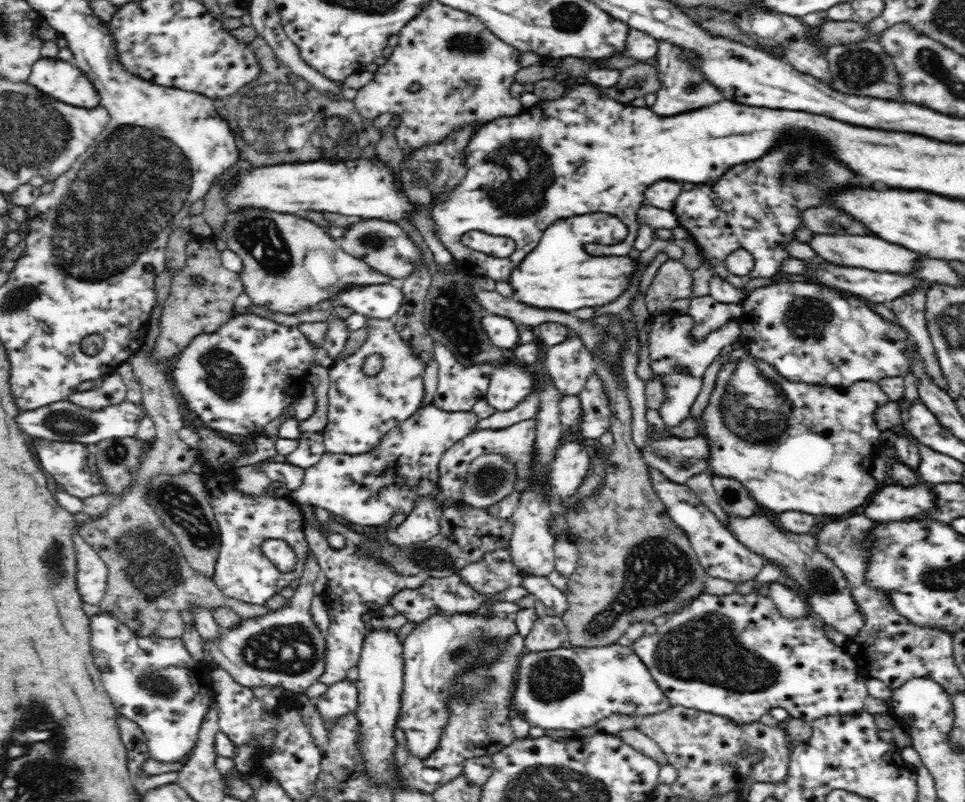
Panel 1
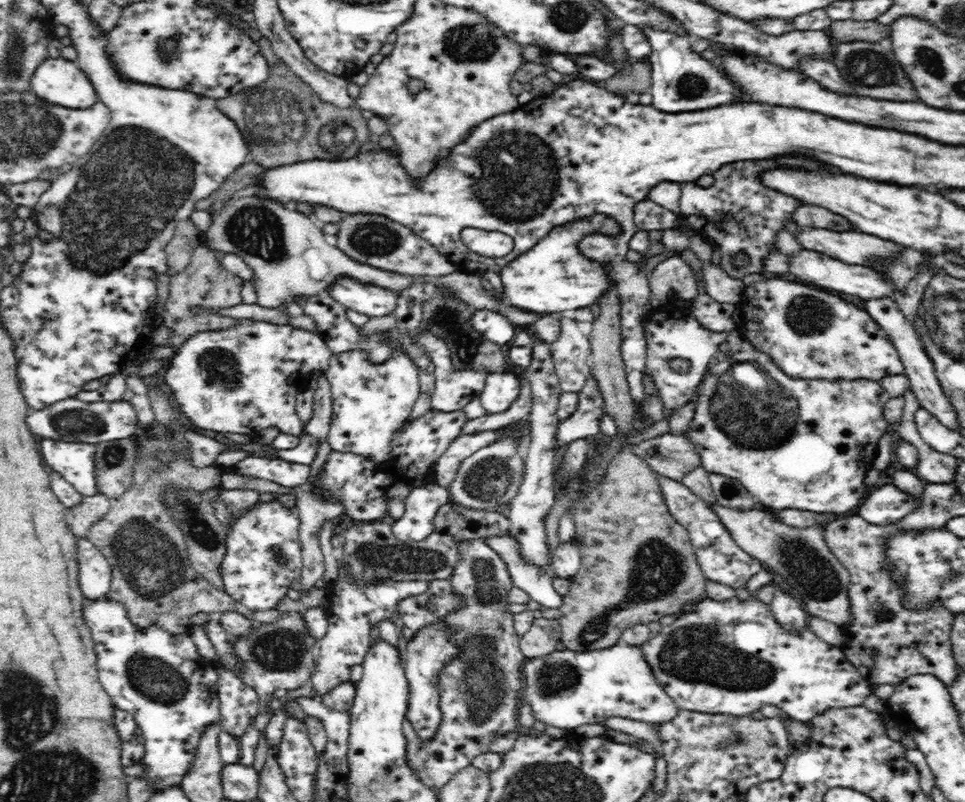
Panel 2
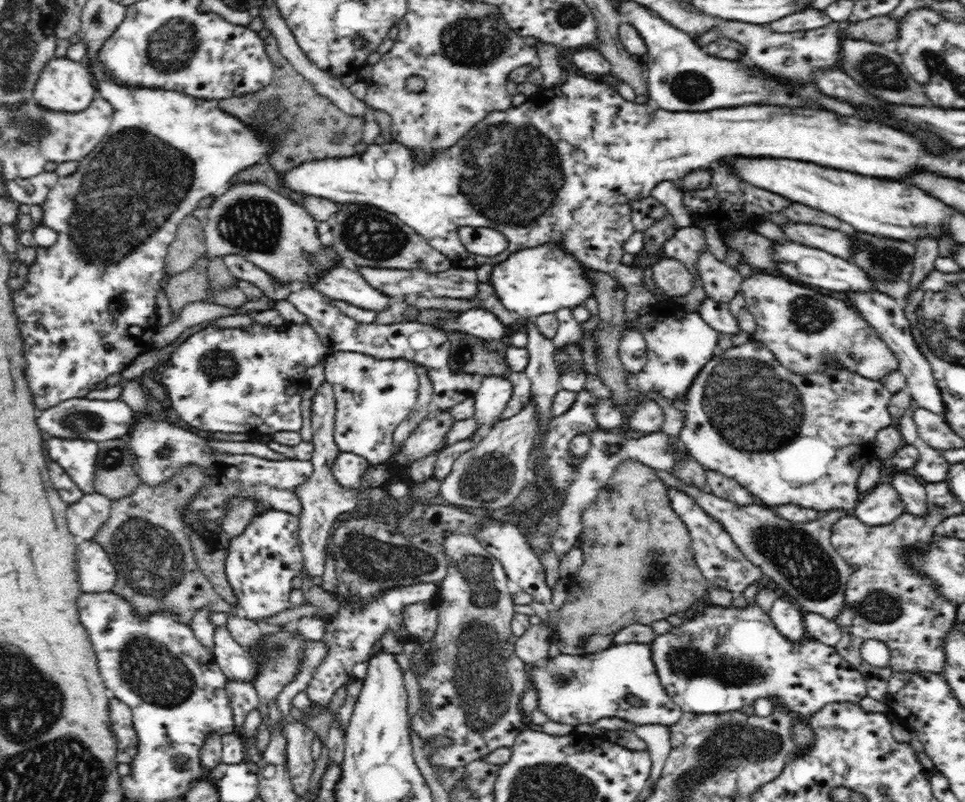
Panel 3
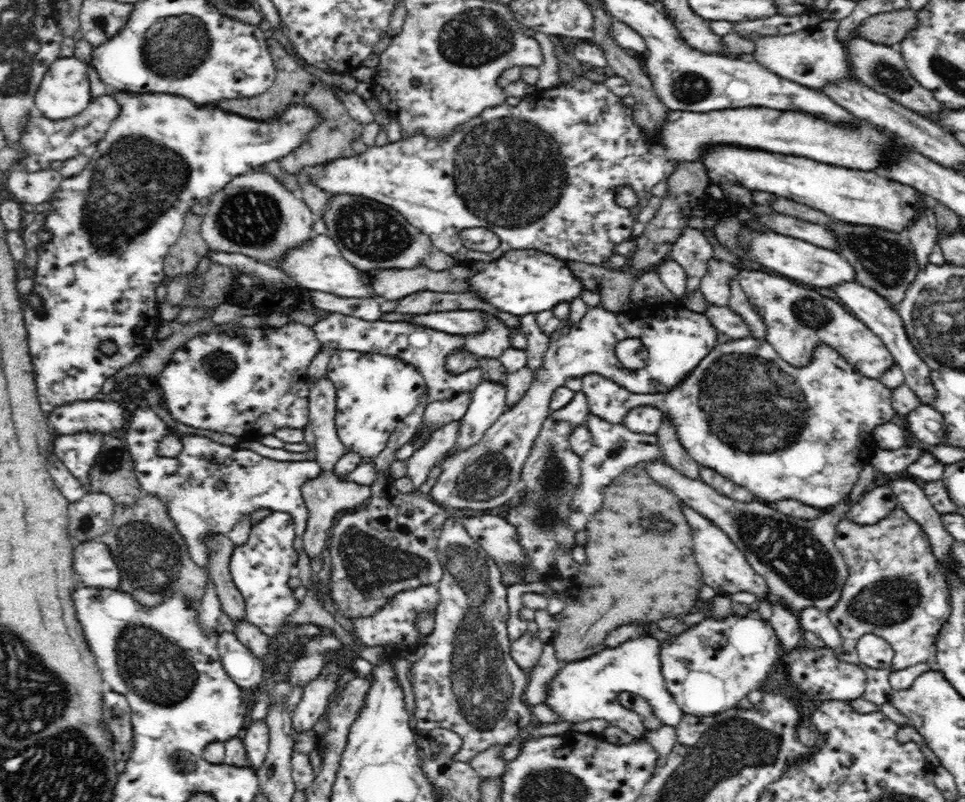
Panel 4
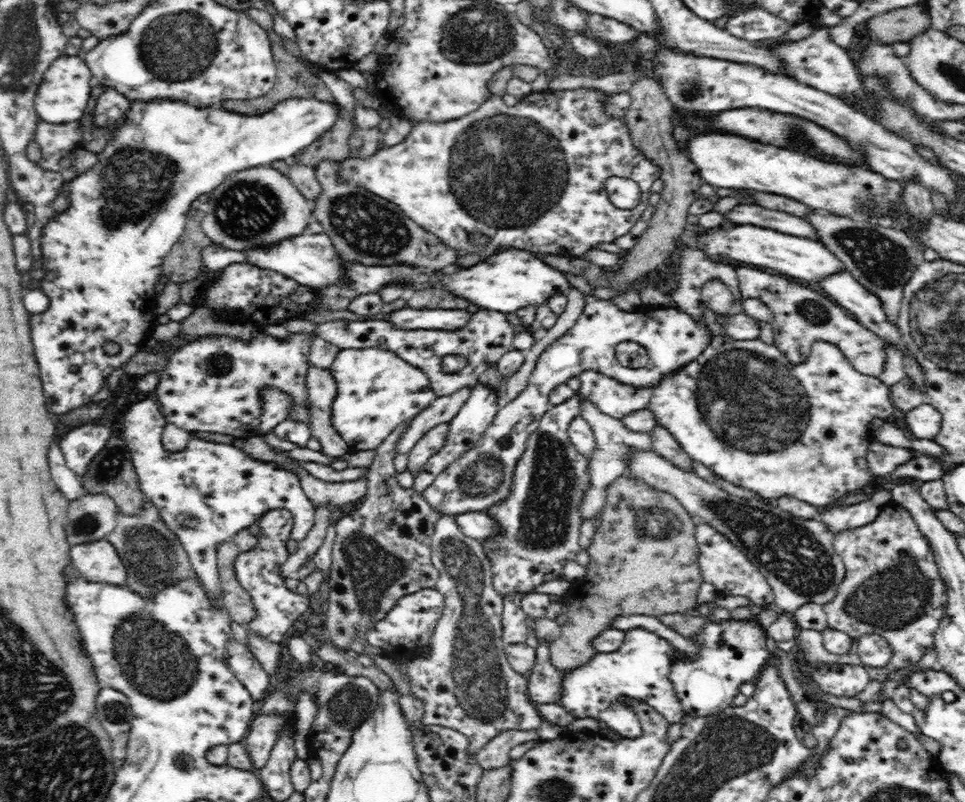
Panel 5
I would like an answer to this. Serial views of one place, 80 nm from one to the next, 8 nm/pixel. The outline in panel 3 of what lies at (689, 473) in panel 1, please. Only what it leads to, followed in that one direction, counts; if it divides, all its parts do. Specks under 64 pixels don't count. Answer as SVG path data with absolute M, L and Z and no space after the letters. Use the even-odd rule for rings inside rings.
M596 430L590 435L591 448L578 461L577 476L573 483L568 486L568 496L563 499L558 508L556 521L556 532L553 536L553 548L556 551L556 556L564 556L570 548L576 546L577 538L580 536L582 528L581 513L589 508L593 501L598 497L598 490L606 484L608 478L612 476L614 468L622 462L622 460L637 460L646 466L649 466L654 471L668 471L675 474L675 466L684 458L692 459L691 454L684 448L679 437L668 437L663 431L650 433L638 440L628 440L623 438L624 433L614 434L614 432L605 432L604 430Z

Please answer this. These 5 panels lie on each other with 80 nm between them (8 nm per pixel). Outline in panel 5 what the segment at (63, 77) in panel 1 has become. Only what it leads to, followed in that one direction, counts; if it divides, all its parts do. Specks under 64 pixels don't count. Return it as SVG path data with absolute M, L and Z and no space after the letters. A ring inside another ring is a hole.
M62 55L54 60L43 74L42 82L36 91L35 109L40 119L52 124L64 124L80 120L84 116L94 76L81 56Z

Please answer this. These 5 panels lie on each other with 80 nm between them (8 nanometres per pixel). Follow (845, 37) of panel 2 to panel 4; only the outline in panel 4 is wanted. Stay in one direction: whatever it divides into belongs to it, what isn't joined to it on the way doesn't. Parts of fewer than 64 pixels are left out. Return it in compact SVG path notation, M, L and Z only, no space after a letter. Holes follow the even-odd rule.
M909 8L876 14L864 20L854 34L876 44L896 47L916 27L916 14Z

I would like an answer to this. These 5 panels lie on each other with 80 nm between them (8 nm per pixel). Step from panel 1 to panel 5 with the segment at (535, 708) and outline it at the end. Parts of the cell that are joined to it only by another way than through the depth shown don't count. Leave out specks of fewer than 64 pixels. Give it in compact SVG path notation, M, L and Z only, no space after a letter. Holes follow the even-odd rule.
M646 629L627 630L624 643L615 652L596 653L586 664L564 672L556 704L565 708L574 719L599 719L629 739L642 736L642 726L636 713L620 703L620 696L630 696L650 704L670 724L681 723L687 715L668 679L674 652L675 649L664 638Z

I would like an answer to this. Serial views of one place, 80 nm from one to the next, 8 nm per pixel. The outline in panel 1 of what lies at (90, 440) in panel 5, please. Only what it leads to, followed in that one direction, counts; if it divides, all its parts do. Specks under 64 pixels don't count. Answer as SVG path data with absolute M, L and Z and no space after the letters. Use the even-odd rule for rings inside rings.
M36 438L32 446L40 460L40 466L50 474L50 486L55 490L62 489L79 500L101 494L100 487L92 483L86 445Z

